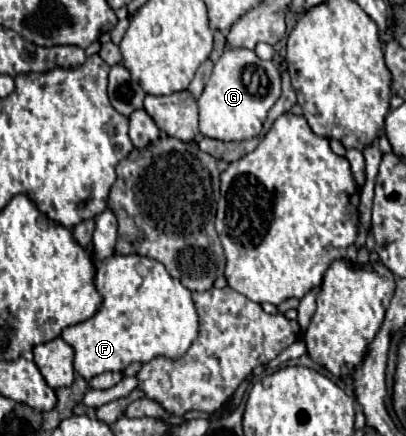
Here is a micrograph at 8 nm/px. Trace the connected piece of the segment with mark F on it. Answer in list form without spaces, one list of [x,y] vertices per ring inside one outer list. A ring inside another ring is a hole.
[[[113,255],[97,263],[95,285],[99,293],[103,295],[103,307],[91,319],[77,323],[73,327],[67,327],[61,333],[61,337],[75,351],[73,367],[83,379],[91,381],[93,377],[107,371],[123,371],[127,365],[135,361],[147,363],[159,355],[165,355],[171,359],[181,357],[197,339],[199,321],[197,321],[195,305],[191,301],[191,291],[185,289],[179,279],[173,279],[167,273],[163,263],[149,257],[141,257],[141,255]]]

